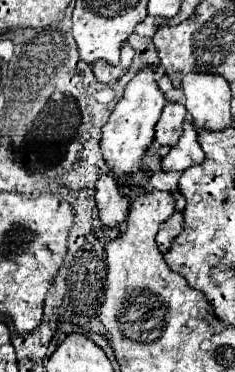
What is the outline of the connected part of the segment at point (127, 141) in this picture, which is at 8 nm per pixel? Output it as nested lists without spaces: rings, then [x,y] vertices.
[[[143,68],[125,88],[123,98],[119,100],[119,104],[115,106],[115,110],[111,112],[109,122],[103,126],[103,134],[101,134],[101,154],[105,164],[111,168],[113,176],[117,178],[117,184],[121,190],[139,190],[135,184],[135,178],[127,178],[131,174],[139,174],[143,172],[143,164],[141,158],[143,154],[149,150],[149,146],[153,144],[153,136],[155,136],[155,124],[161,116],[161,110],[165,106],[165,96],[159,90],[157,82],[155,82],[155,72],[151,68]]]

